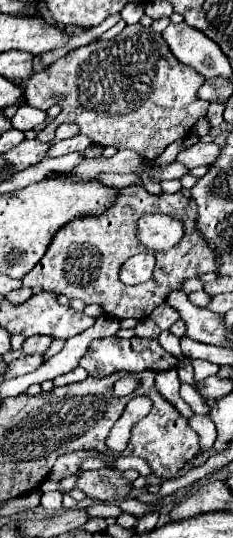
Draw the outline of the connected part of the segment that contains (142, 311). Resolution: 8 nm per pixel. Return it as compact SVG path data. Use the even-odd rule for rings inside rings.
M137 184L119 188L117 198L103 214L75 218L57 230L45 256L35 264L35 268L29 274L23 276L23 286L65 294L71 300L79 298L85 304L99 304L103 306L105 314L113 318L143 320L153 312L155 306L167 300L169 292L179 290L185 278L195 278L199 274L217 270L213 250L209 250L207 242L195 228L195 216L197 216L195 202L179 192L155 196ZM147 212L163 212L181 220L185 226L185 236L175 246L175 250L153 252L156 264L151 280L139 286L125 286L119 280L119 268L127 258L139 254L139 242L135 238L135 222L141 214Z

